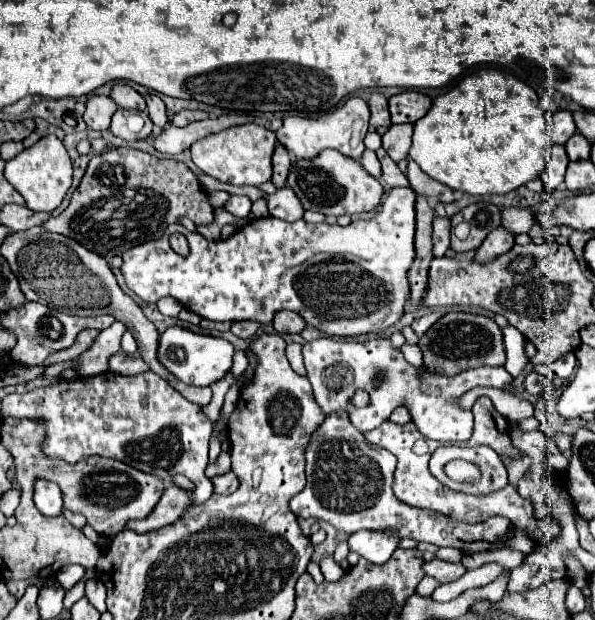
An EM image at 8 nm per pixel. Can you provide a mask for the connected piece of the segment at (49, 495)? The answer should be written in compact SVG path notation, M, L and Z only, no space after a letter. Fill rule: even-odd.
M39 479L35 483L35 507L47 517L63 515L63 499L59 487L51 481Z

